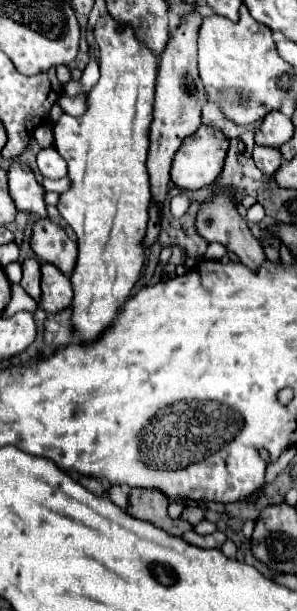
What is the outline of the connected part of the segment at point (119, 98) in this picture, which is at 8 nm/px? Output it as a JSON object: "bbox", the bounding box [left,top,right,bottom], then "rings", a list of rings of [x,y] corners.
{"bbox":[54,16,158,342],"rings":[[[106,16],[98,20],[94,36],[100,50],[100,80],[88,94],[88,110],[78,118],[64,114],[54,126],[54,148],[66,160],[68,178],[72,180],[70,190],[60,194],[58,210],[78,238],[78,262],[70,274],[70,282],[74,290],[72,326],[80,334],[82,342],[96,340],[110,326],[120,306],[126,302],[132,286],[140,278],[146,258],[142,248],[150,204],[146,154],[152,122],[154,82],[158,72],[158,58],[136,40],[128,26]]]}

